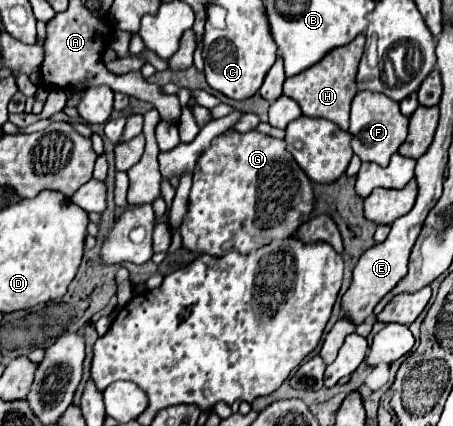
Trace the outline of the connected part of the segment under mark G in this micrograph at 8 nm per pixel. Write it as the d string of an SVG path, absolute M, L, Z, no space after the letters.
M259 131L221 133L201 153L193 171L193 187L189 193L187 215L179 225L181 245L191 253L207 253L211 257L223 257L233 249L247 255L259 247L269 245L273 239L293 237L299 225L311 219L313 207L315 195L311 179L295 163L295 159L287 151L285 141L273 139Z

